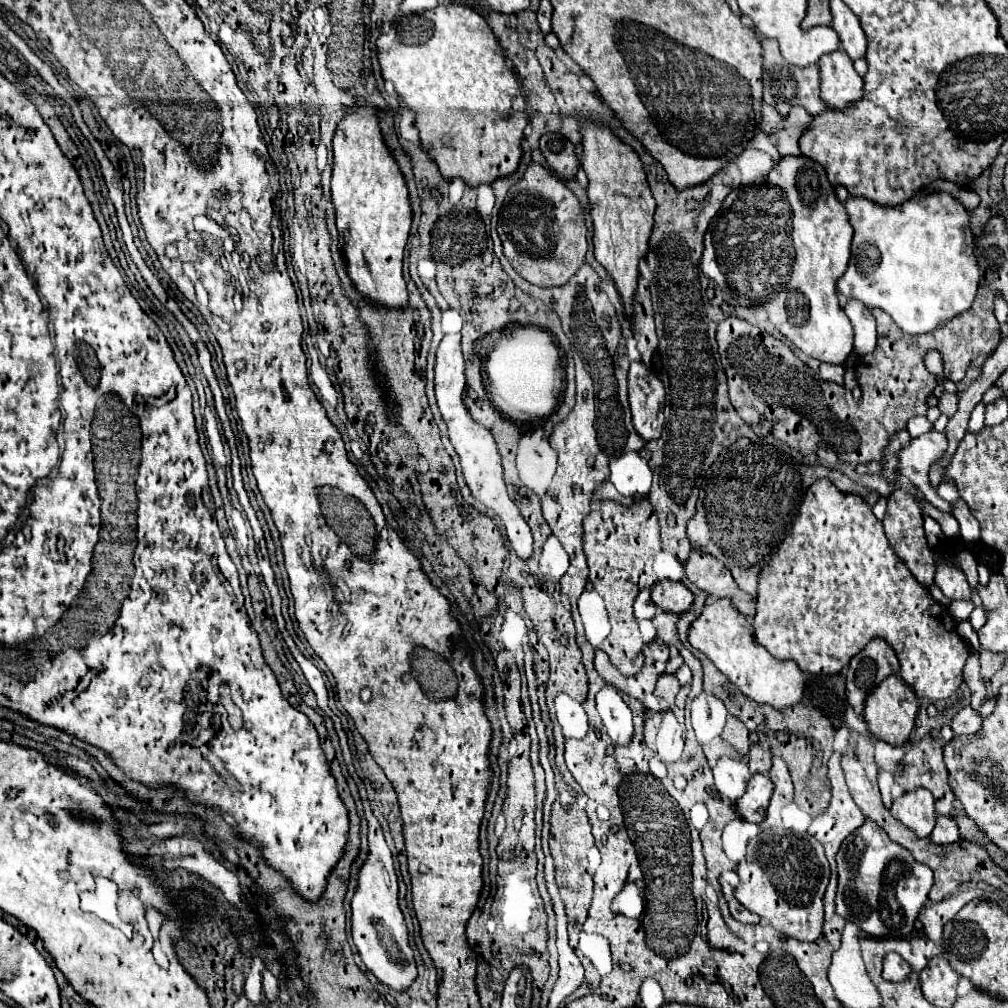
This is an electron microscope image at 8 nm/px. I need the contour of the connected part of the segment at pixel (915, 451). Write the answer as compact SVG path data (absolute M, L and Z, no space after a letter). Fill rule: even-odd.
M931 430L919 438L913 438L911 444L899 456L899 468L915 468L923 474L923 486L931 486L929 470L935 462L943 458L947 450L945 434Z

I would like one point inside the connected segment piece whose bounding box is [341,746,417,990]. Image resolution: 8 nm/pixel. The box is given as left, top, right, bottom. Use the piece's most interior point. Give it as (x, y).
(379, 932)

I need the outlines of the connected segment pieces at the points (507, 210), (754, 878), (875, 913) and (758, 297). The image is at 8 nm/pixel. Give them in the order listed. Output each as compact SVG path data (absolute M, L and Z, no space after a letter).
M529 164L523 178L509 188L499 210L497 232L505 258L535 286L563 286L585 264L589 244L583 208L561 178L539 164Z
M761 832L749 840L747 856L737 864L739 884L735 888L735 898L753 914L761 918L761 922L771 924L775 930L783 932L801 942L813 942L821 936L823 930L823 894L829 882L829 864L823 852L821 842L817 842L811 834L773 834Z
M873 820L849 834L837 854L839 888L835 898L835 912L855 922L863 932L875 938L905 938L913 930L913 922L927 900L933 886L933 872L929 866L917 862L903 846L889 840Z
M787 156L765 176L761 186L745 190L745 196L743 186L739 186L725 198L705 234L705 250L699 266L705 276L715 280L741 306L765 308L773 326L801 352L821 362L843 364L853 350L853 328L839 308L835 282L847 270L851 240L853 228L845 206L835 198L823 166L805 156Z

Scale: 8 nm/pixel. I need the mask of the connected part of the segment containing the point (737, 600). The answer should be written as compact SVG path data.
M695 548L689 560L685 562L685 574L697 588L707 592L709 596L713 598L727 596L733 600L731 604L735 604L735 608L741 614L749 618L755 614L755 600L737 588L731 572L715 558L709 558L707 554Z

